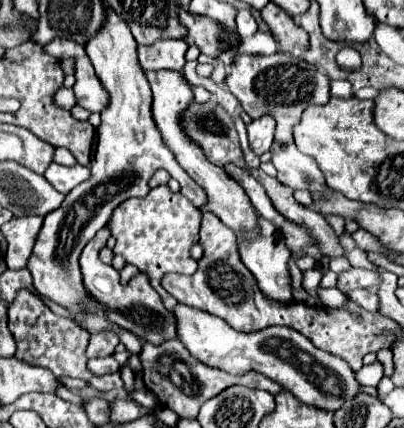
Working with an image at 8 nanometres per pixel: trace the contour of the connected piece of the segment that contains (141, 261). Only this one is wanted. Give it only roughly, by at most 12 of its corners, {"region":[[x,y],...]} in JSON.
{"region":[[167,185],[123,201],[109,221],[113,253],[161,287],[193,275],[201,211]]}

